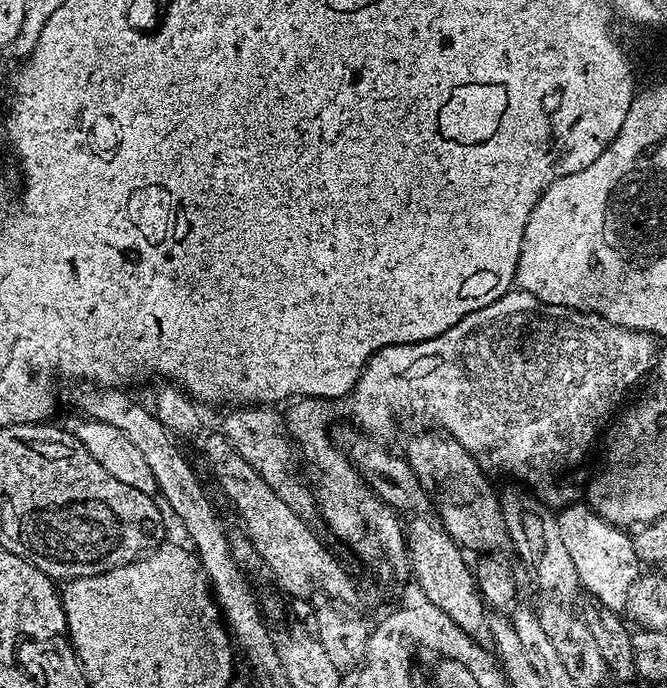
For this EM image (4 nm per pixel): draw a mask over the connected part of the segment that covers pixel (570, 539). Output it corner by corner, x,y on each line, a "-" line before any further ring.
573,502
567,508
559,509
558,538
574,562
579,587
584,587
590,595
597,596
605,609
617,614
623,613
623,608
632,596
632,587
640,576
640,568
642,569
642,562
636,557
631,535
606,522
587,503

